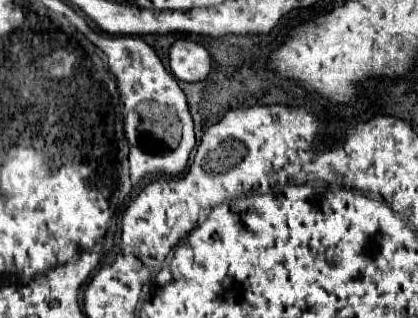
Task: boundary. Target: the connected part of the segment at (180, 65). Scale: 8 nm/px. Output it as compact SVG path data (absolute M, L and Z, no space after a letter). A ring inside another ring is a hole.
M180 37L172 43L168 57L170 57L170 69L174 77L180 81L196 83L206 79L210 73L212 59L208 51L200 43L194 43L186 37Z

